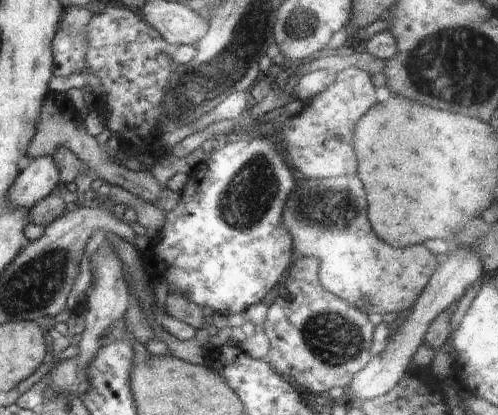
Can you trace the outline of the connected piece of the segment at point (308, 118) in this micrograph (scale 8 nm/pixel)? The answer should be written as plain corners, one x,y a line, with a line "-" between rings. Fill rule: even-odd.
348,67
335,73
330,86
321,90
306,103
302,111
290,118
282,126
282,150
288,154
288,162
302,172
302,178
316,180
332,178
332,176
356,176
356,158
352,152
352,134
356,120
366,114
376,104
376,87
370,81
371,74
358,67

